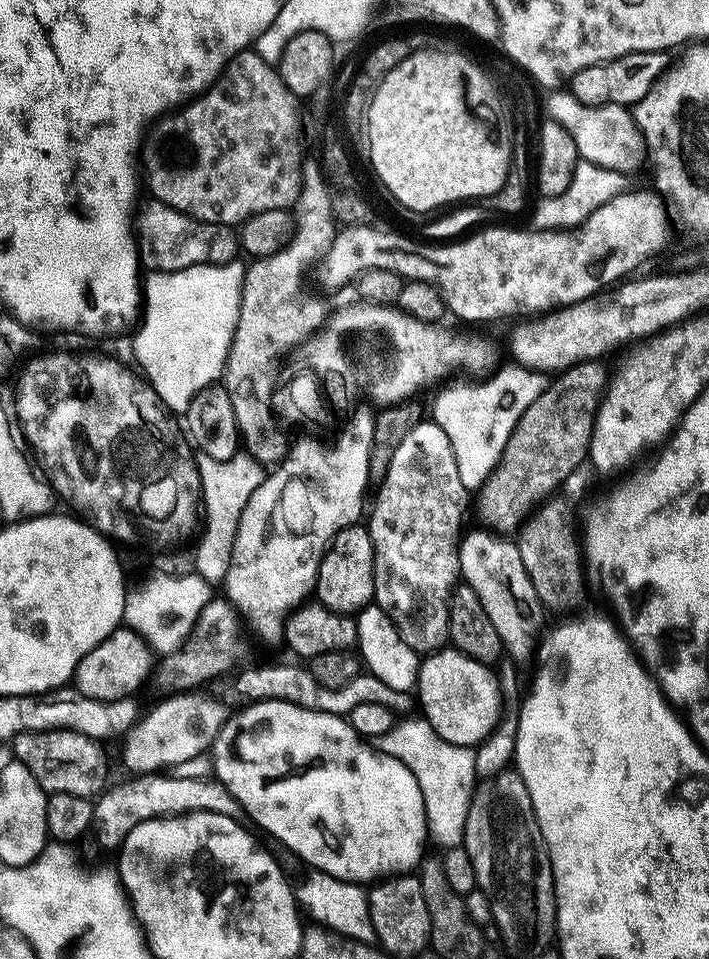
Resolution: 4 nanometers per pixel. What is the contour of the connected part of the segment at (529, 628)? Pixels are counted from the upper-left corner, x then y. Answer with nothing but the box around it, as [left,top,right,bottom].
[460,530,546,661]

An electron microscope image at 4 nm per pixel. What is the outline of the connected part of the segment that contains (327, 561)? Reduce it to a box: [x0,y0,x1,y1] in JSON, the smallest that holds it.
[314,523,374,614]

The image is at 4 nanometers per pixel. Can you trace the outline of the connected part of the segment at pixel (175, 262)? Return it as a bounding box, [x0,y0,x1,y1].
[134,203,238,272]

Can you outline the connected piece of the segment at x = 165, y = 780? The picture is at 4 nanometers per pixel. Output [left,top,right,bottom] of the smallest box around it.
[94,773,243,845]

